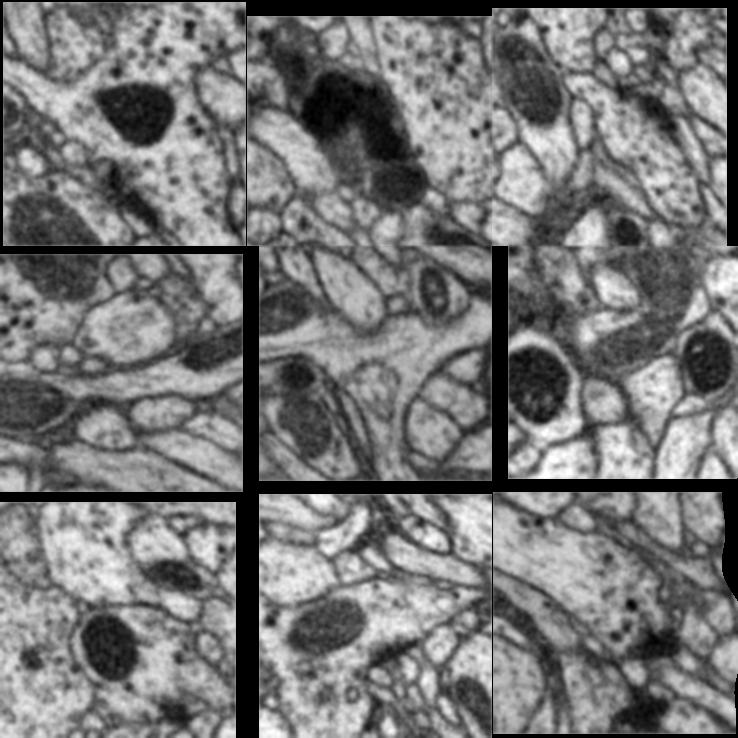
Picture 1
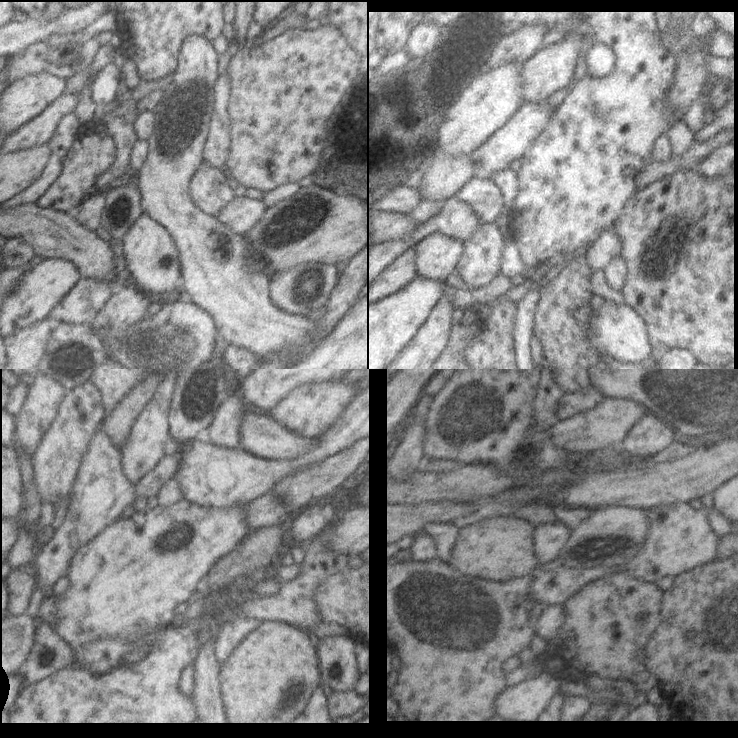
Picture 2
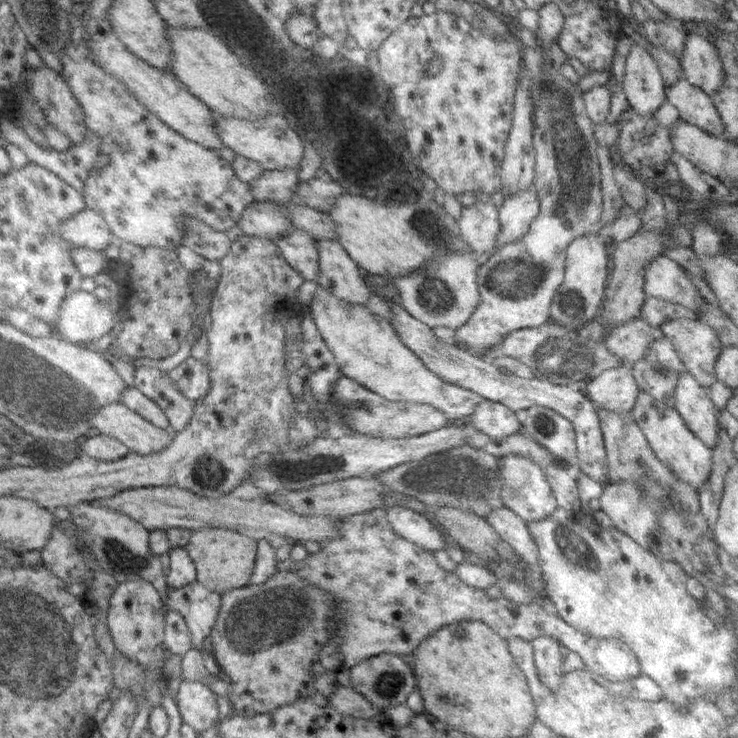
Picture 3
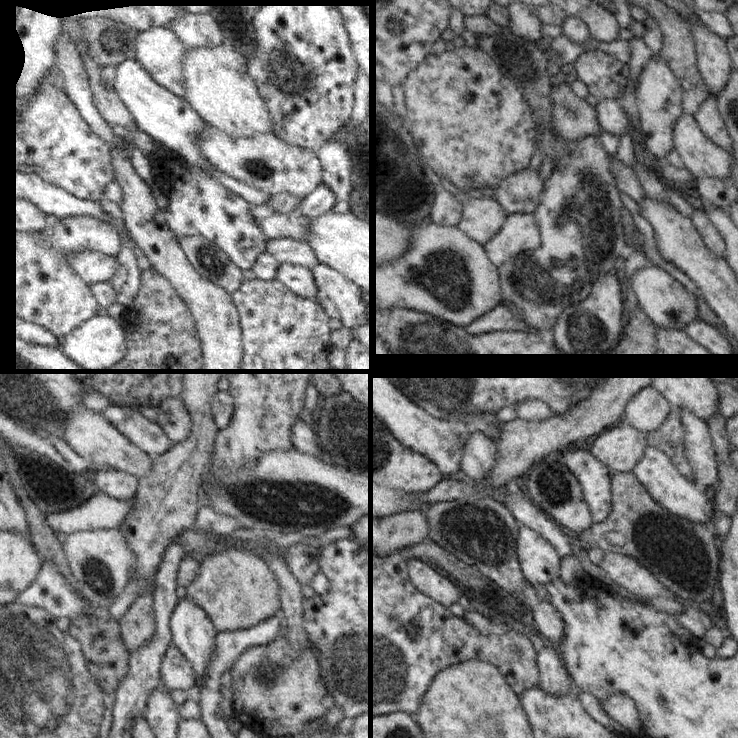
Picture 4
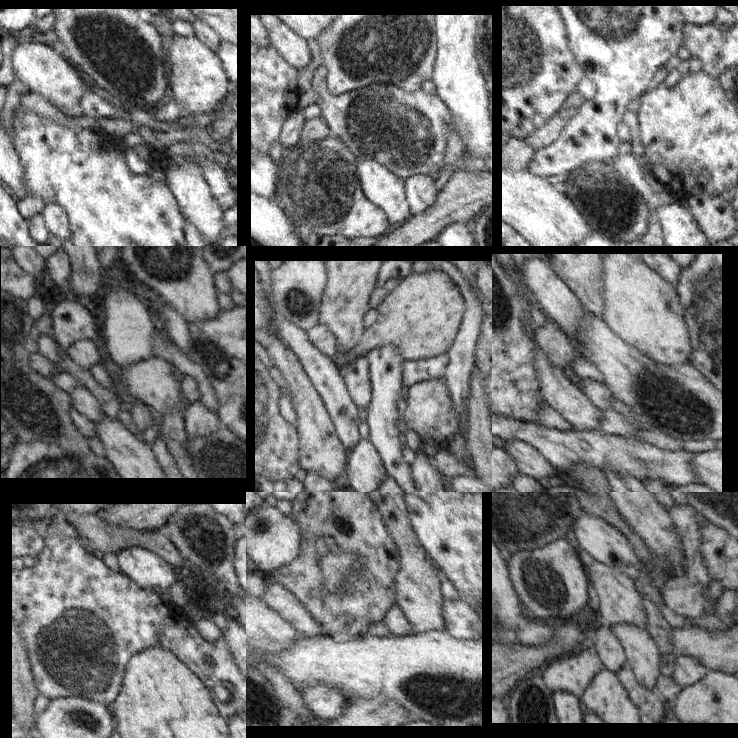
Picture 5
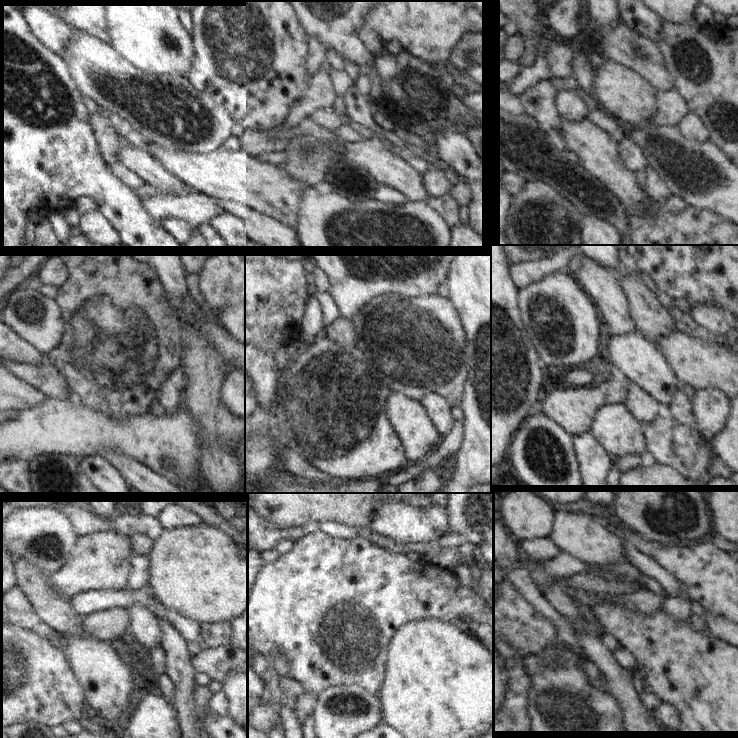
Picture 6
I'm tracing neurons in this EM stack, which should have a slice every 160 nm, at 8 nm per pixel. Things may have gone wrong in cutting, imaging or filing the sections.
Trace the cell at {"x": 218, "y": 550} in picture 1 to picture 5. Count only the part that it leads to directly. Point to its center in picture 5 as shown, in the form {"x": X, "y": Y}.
{"x": 387, "y": 370}

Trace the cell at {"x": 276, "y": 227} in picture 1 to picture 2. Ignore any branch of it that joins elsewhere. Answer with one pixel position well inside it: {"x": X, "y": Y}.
{"x": 483, "y": 197}

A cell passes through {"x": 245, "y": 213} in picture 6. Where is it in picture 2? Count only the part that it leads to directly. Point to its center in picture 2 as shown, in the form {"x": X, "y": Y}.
{"x": 397, "y": 276}

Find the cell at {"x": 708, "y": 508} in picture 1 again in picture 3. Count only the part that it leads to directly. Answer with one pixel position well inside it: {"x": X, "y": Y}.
{"x": 689, "y": 459}

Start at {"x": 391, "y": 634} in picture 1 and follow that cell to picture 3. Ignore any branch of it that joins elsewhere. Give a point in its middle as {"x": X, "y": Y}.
{"x": 265, "y": 635}

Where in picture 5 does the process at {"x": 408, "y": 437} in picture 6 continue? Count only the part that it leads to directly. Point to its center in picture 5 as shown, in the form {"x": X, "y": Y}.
{"x": 388, "y": 191}

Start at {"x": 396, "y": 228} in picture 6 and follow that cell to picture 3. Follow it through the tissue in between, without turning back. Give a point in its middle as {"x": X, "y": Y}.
{"x": 443, "y": 298}

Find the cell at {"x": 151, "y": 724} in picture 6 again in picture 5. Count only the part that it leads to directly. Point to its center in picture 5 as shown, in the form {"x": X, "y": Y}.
{"x": 364, "y": 467}

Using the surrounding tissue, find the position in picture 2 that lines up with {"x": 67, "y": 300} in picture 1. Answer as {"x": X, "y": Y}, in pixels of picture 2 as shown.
{"x": 645, "y": 302}

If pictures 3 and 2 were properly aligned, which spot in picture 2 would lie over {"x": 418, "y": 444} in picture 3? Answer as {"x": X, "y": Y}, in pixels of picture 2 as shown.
{"x": 308, "y": 441}

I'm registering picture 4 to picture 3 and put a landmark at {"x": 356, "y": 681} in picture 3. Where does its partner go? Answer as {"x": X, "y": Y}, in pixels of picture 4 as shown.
{"x": 379, "y": 735}

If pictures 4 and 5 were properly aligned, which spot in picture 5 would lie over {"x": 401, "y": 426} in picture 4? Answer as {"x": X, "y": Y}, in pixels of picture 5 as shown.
{"x": 365, "y": 173}

